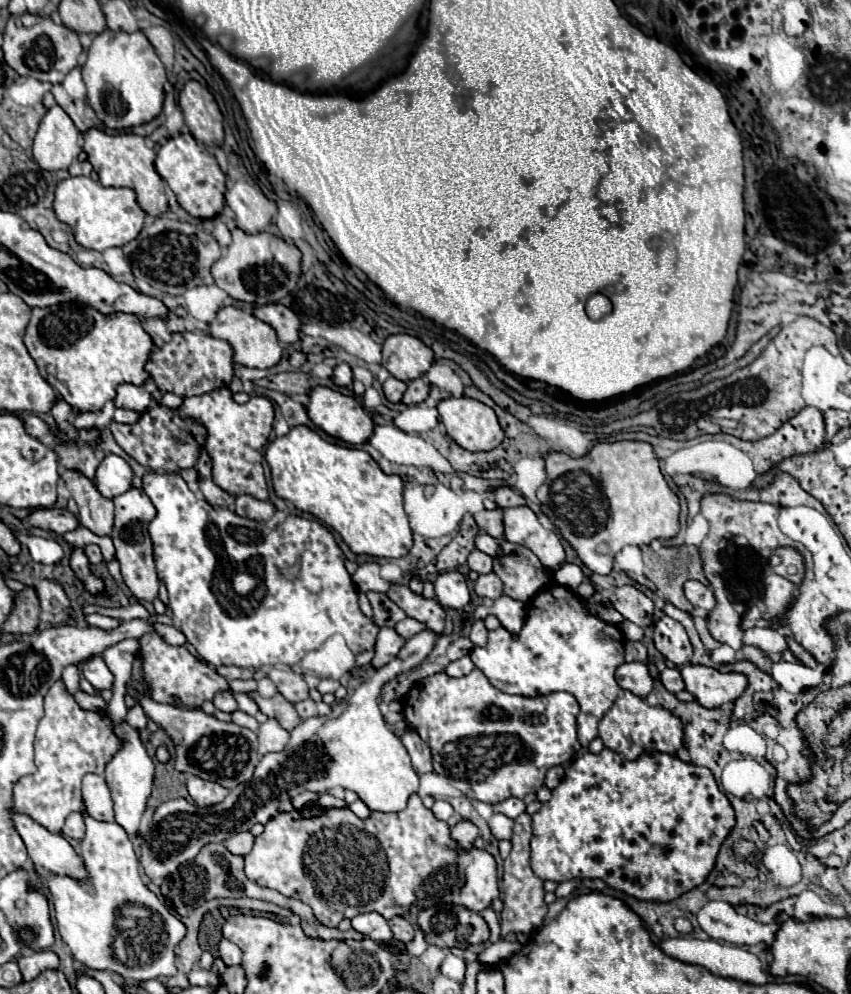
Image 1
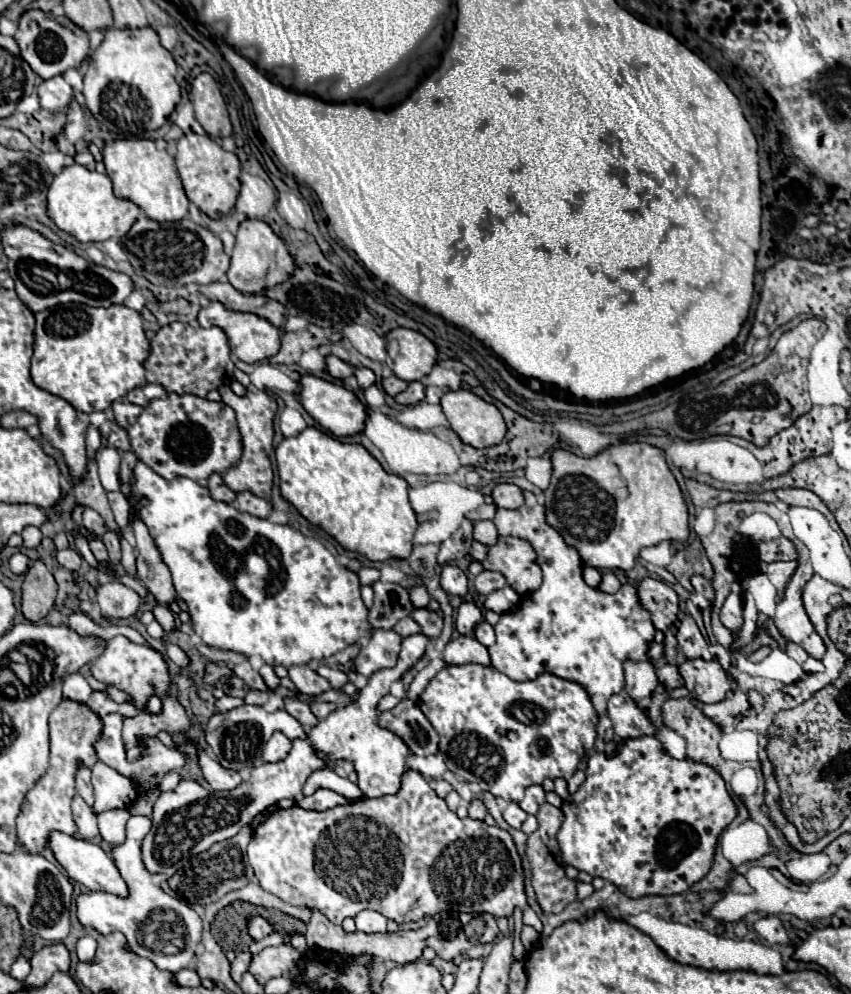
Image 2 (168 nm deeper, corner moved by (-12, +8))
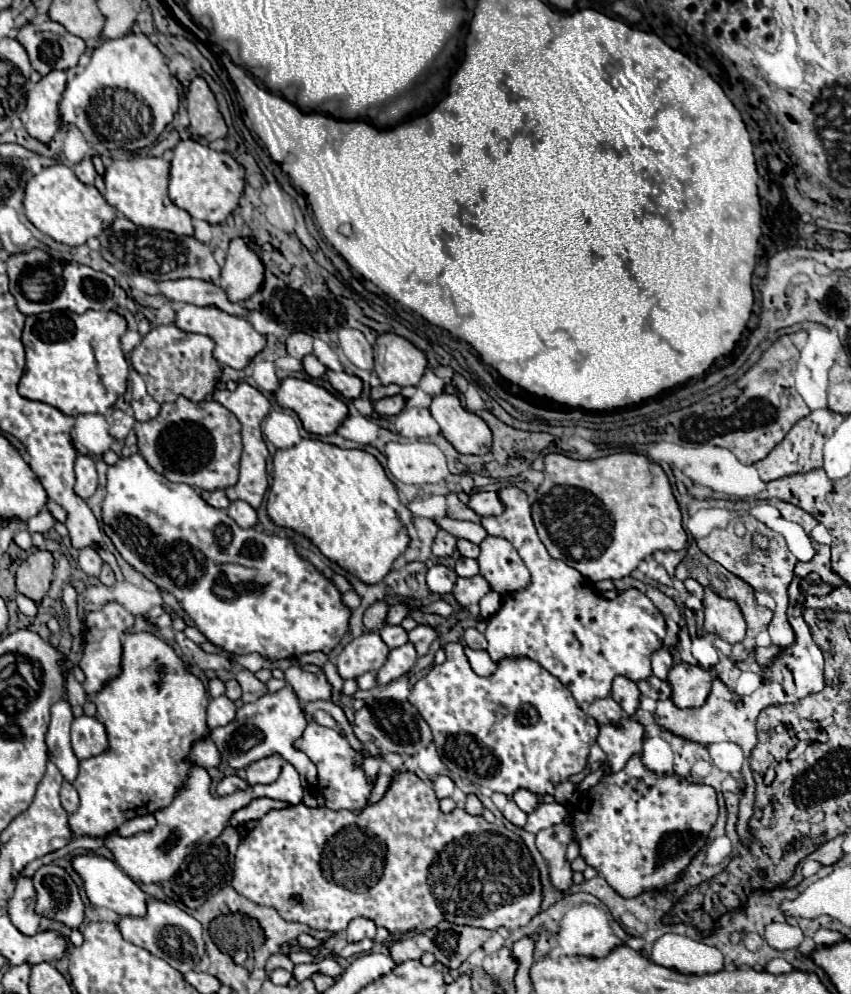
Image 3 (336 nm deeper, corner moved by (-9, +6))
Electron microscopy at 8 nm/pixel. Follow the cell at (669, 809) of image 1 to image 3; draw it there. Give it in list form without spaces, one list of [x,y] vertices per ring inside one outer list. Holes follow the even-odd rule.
[[[633,755],[619,773],[603,775],[587,795],[589,797],[583,799],[573,813],[575,839],[581,845],[581,857],[587,865],[597,869],[597,873],[619,891],[619,895],[639,895],[649,889],[663,889],[677,881],[693,855],[705,847],[707,835],[717,821],[717,795],[713,787],[689,783],[679,775],[657,777],[643,767],[639,755]]]

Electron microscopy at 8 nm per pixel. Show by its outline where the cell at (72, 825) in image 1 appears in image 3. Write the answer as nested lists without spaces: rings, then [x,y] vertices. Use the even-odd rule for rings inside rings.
[[[63,781],[61,785],[61,791],[59,791],[59,797],[61,797],[61,805],[67,813],[75,811],[75,807],[79,805],[79,797],[77,797],[77,791],[75,787],[69,783],[69,781]]]

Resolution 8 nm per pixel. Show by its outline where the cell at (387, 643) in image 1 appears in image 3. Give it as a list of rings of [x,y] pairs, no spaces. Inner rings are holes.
[[[365,633],[349,641],[337,657],[337,671],[343,679],[359,677],[367,671],[379,671],[387,661],[389,647],[377,633]]]

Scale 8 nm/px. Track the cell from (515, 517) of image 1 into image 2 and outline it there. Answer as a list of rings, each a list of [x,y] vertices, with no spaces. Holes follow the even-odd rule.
[[[524,491],[524,497],[526,497],[524,505],[518,509],[498,509],[494,517],[494,525],[500,535],[514,535],[534,545],[538,553],[538,563],[544,573],[544,581],[538,591],[522,599],[522,605],[514,613],[504,613],[500,621],[494,625],[496,643],[488,647],[492,667],[508,675],[512,681],[532,681],[542,673],[552,673],[556,677],[580,683],[592,697],[596,713],[602,717],[608,713],[606,711],[608,699],[614,693],[620,693],[624,689],[622,663],[626,659],[632,659],[632,661],[648,659],[646,649],[648,649],[648,643],[654,639],[656,629],[650,621],[650,615],[638,605],[638,593],[634,585],[626,583],[614,595],[602,593],[586,585],[582,581],[582,559],[578,551],[572,545],[568,545],[552,525],[548,525],[546,511],[542,505],[538,505],[534,493]]]

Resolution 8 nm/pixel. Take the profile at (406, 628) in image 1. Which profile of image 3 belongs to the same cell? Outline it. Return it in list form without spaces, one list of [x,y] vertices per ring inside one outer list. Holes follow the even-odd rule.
[[[385,625],[381,631],[379,631],[381,639],[385,641],[385,645],[389,649],[395,649],[395,647],[401,647],[407,643],[407,633],[403,631],[403,627],[399,625]]]

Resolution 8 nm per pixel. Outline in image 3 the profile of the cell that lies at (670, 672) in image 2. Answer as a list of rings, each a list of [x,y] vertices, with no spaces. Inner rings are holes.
[[[649,677],[645,681],[637,683],[639,691],[643,697],[651,697],[651,699],[669,699],[671,697],[671,687],[667,681],[661,681],[657,677]]]

